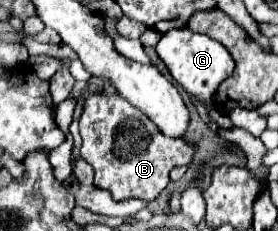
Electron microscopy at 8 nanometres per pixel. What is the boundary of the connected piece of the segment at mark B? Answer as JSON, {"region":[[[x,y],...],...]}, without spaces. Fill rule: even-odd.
{"region":[[[116,91],[88,95],[80,117],[82,159],[88,161],[96,173],[94,185],[108,189],[116,201],[142,199],[152,201],[168,185],[172,167],[190,165],[198,149],[182,137],[168,137],[136,107],[126,103]]]}

